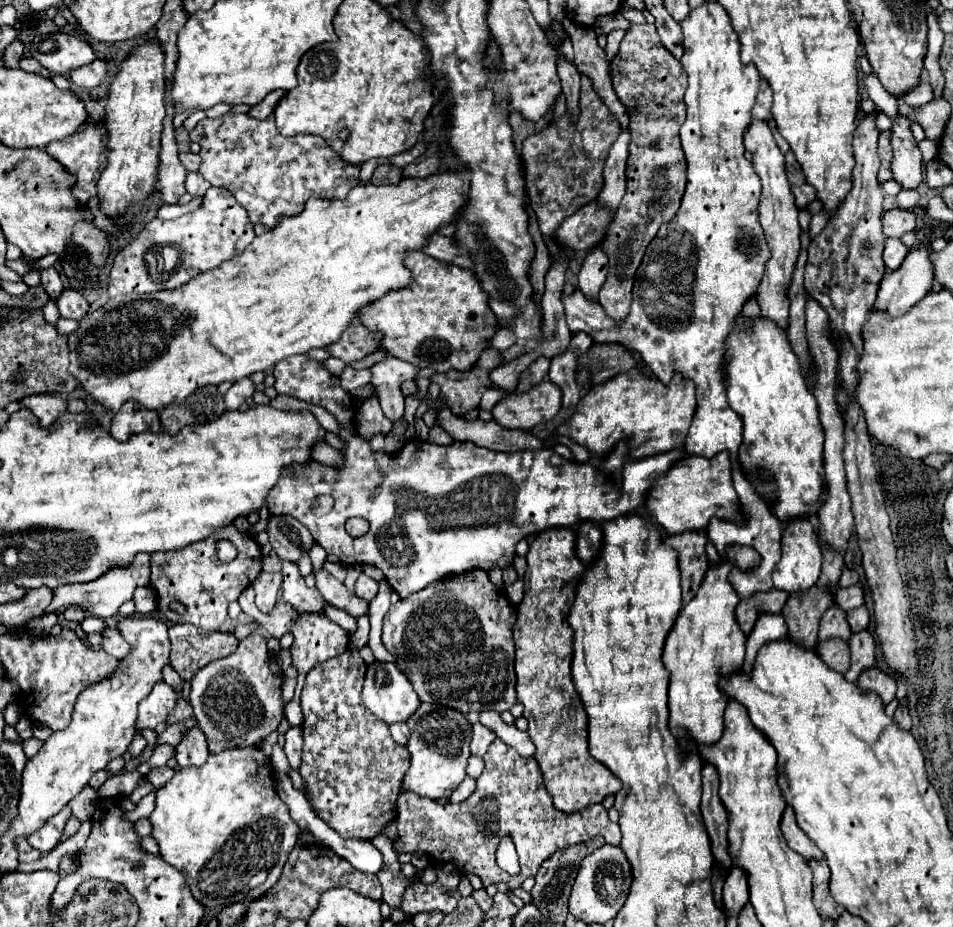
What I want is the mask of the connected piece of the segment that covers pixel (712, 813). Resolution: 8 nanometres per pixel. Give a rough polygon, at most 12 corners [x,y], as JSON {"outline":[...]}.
{"outline":[[703,766],[701,812],[715,862],[729,870],[727,810],[715,766]]}

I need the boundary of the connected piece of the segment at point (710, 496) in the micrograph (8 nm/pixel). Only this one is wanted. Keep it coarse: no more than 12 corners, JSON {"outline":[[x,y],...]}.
{"outline":[[729,454],[683,456],[647,492],[667,534],[743,522]]}

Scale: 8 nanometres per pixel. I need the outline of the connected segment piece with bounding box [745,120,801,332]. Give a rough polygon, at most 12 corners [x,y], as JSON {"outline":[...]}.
{"outline":[[767,120],[745,146],[763,182],[761,224],[771,260],[761,316],[787,332],[789,286],[801,250],[785,158]]}

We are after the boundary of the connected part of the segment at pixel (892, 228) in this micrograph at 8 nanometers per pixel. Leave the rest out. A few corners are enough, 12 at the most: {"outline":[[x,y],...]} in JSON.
{"outline":[[903,208],[883,214],[887,238],[901,238],[915,228],[915,214]]}

